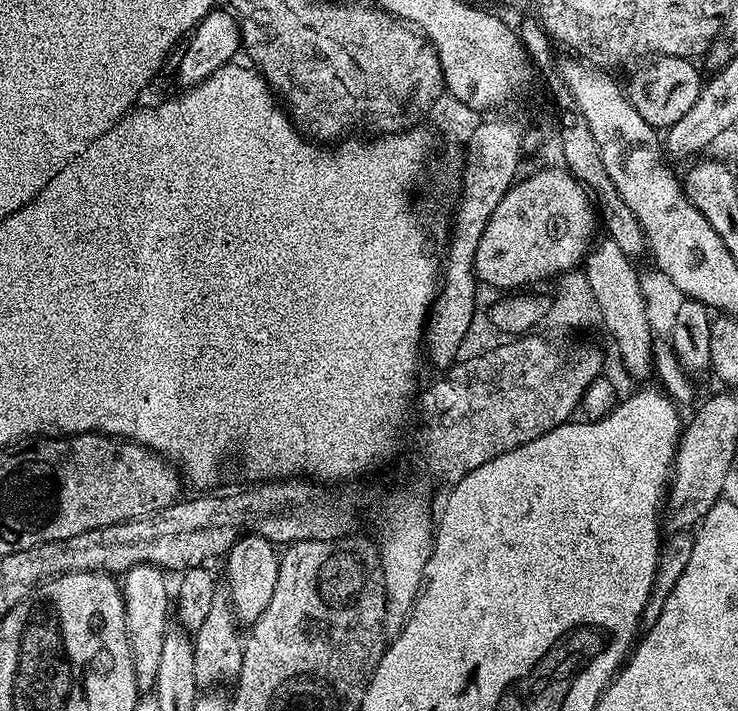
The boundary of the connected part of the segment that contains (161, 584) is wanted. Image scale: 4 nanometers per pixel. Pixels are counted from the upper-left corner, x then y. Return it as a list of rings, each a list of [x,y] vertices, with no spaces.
[[[135,564],[123,573],[120,584],[120,596],[124,599],[126,614],[126,638],[130,638],[136,690],[140,694],[148,694],[155,689],[162,655],[162,638],[170,627],[170,584],[168,588],[164,576],[166,572],[163,568],[156,568],[152,564]]]

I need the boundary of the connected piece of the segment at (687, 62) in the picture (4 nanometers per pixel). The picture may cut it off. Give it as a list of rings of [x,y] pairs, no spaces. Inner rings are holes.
[[[657,56],[649,59],[645,68],[640,68],[626,83],[626,95],[628,101],[634,106],[634,110],[638,110],[638,114],[642,114],[642,118],[646,118],[646,122],[650,122],[650,126],[657,130],[667,130],[674,126],[683,115],[687,114],[694,102],[697,101],[702,85],[702,77],[700,72],[695,68],[691,59],[682,56]]]

